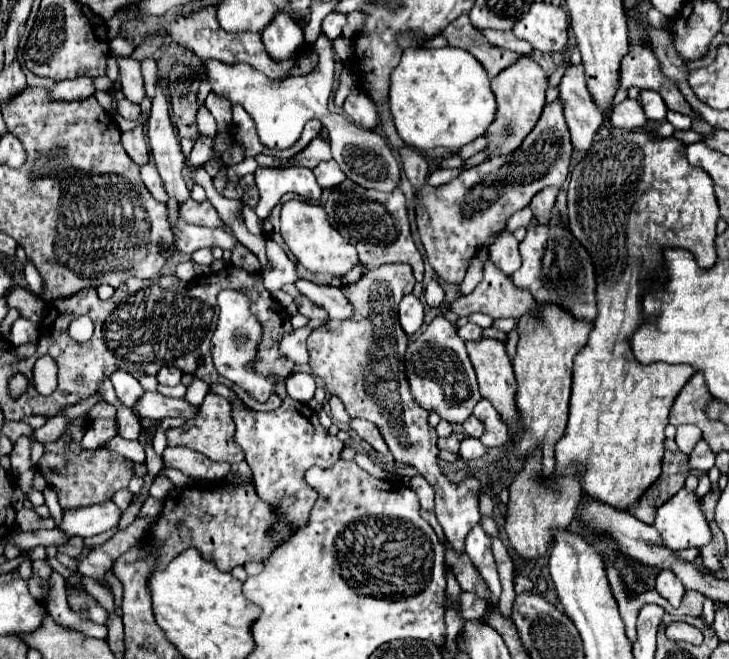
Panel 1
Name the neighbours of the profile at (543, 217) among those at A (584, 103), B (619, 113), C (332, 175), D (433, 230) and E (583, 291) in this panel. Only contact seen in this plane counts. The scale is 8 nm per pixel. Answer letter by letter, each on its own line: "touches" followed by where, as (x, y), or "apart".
A: apart
B: apart
C: apart
D: touches (541, 190)
E: touches (540, 223)

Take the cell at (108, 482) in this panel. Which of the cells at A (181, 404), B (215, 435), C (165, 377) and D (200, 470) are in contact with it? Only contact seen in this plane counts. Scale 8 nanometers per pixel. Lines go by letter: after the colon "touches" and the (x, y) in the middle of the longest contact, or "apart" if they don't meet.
A: apart
B: apart
C: apart
D: apart

